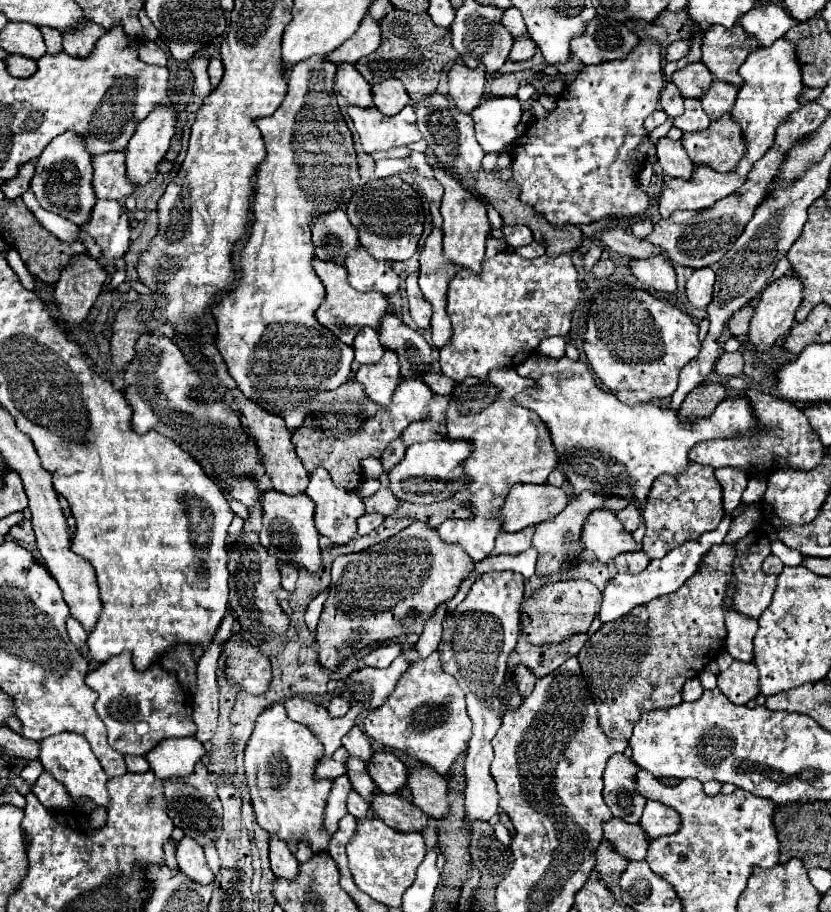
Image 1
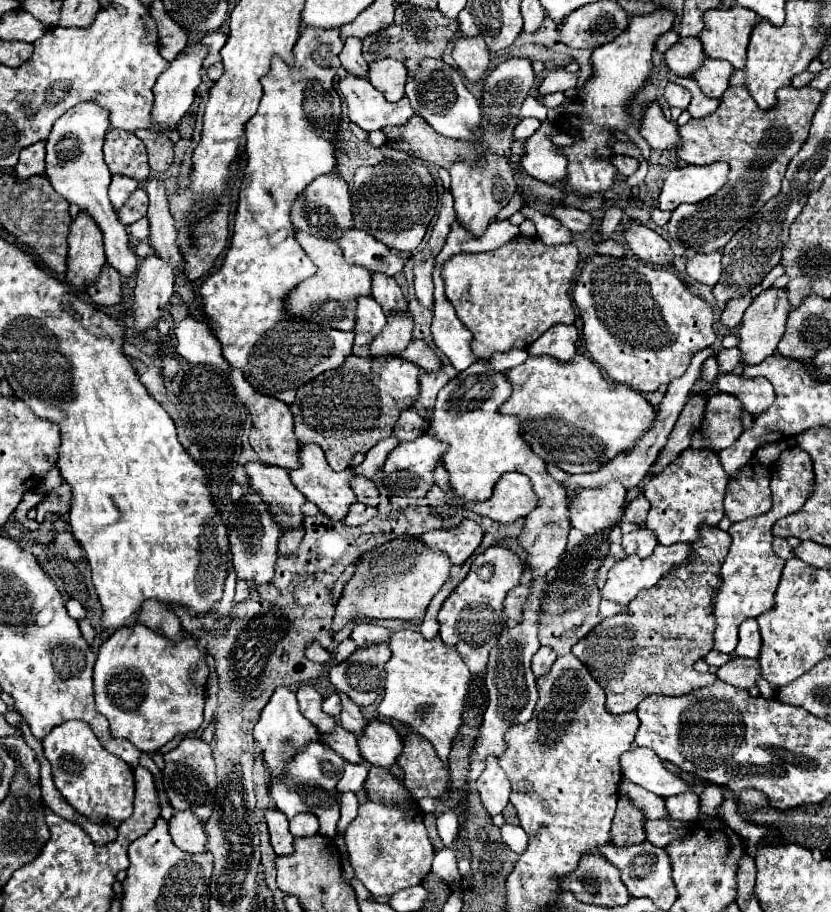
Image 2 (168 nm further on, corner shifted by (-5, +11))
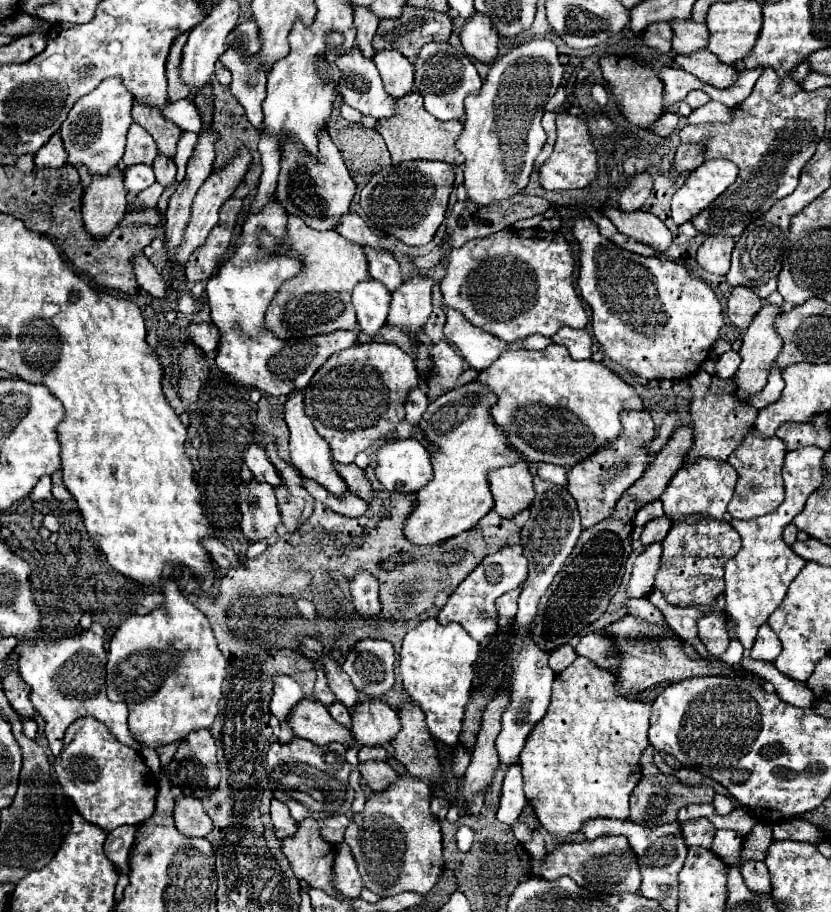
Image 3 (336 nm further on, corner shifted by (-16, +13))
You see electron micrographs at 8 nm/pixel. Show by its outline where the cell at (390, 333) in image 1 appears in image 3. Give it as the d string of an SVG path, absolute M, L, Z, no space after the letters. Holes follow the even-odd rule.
M364 248L366 260L368 260L368 272L374 280L380 280L390 292L394 292L402 284L400 268L396 258L386 250L376 248Z

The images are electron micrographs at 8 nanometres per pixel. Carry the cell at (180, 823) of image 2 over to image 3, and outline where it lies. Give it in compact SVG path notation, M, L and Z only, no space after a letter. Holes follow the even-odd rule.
M184 796L176 800L174 806L174 820L176 828L186 836L208 836L212 830L212 820L204 812L202 800L194 796Z

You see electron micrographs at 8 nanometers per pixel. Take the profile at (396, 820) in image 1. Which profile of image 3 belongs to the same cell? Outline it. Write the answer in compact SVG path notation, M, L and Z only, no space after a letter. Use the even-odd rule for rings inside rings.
M360 762L358 770L360 770L360 776L364 778L364 782L374 792L384 790L388 784L392 784L398 778L398 774L388 766L388 762Z

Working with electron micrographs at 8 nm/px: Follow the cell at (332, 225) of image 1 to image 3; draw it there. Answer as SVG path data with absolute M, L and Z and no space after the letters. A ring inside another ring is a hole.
M320 130L318 154L308 156L296 140L284 140L282 144L282 160L280 160L280 176L276 198L284 204L288 214L296 214L314 230L332 230L340 222L342 214L350 210L352 196L356 192L356 184L342 160L342 154L330 140L326 130Z

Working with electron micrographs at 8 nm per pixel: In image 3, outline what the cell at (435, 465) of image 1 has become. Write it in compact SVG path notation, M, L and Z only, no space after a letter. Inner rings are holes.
M414 438L384 440L376 452L374 476L390 492L414 494L432 478L430 454Z

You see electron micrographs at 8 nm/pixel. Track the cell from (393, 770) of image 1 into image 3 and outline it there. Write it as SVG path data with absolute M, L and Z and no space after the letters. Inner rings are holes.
M360 698L350 712L352 716L352 734L364 746L382 744L386 746L400 730L400 720L394 708L386 702Z

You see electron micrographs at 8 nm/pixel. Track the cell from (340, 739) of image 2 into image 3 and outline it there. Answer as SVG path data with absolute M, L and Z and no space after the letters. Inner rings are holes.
M302 698L296 708L288 714L288 726L298 738L306 738L318 746L326 746L330 742L340 742L350 746L354 736L348 728L332 720L328 710L312 698Z

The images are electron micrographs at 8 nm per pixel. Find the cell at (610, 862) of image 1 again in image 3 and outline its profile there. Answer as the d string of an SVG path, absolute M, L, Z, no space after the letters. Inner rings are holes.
M668 774L644 776L630 796L630 818L634 822L642 822L648 828L654 828L654 826L660 826L660 824L666 824L666 822L674 822L680 806L688 806L688 804L694 804L694 802L696 804L712 802L712 798L714 798L712 788L706 788L706 786L688 788L676 776L668 776Z

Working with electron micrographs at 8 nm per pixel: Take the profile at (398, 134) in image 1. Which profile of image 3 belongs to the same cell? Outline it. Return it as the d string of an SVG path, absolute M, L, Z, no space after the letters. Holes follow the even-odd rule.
M356 46L344 56L336 58L342 78L336 86L344 104L360 110L366 116L390 118L394 116L394 98L384 92L378 68L372 58L366 58Z

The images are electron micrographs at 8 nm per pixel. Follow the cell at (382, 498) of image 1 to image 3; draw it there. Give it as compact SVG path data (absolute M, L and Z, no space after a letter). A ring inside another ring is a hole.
M334 462L334 468L336 468L336 472L340 474L340 478L346 482L346 486L348 486L348 490L350 490L352 494L360 496L360 498L366 500L366 502L372 500L374 492L372 492L370 482L368 482L366 476L364 476L364 470L360 470L354 462L352 462L352 464L338 464L338 462Z

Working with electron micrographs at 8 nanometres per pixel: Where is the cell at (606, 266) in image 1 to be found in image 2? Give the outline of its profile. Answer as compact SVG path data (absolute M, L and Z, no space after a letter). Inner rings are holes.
M609 238L609 240L605 240L605 242L599 242L599 244L597 244L597 252L599 252L599 254L605 254L605 256L617 256L617 258L625 256L623 244L617 242L617 240L613 240L613 238Z

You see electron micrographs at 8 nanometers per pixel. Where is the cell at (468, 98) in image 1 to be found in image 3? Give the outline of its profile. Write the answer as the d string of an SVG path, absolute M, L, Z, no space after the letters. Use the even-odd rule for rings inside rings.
M474 12L472 18L464 22L460 42L474 60L488 64L498 58L498 32L492 28L492 20L480 12Z

